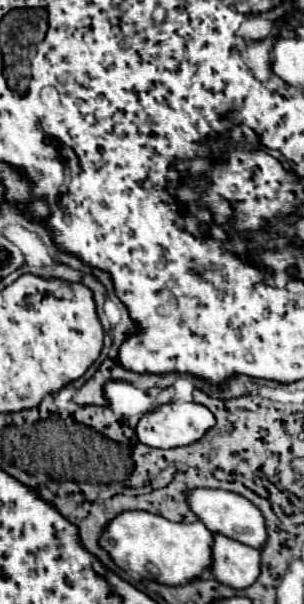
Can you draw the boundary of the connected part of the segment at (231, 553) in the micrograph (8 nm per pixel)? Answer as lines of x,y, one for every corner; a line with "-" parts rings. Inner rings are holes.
213,534
211,576
231,588
247,588
259,576
259,550
223,534

